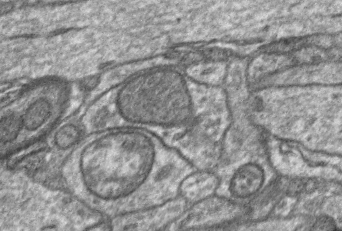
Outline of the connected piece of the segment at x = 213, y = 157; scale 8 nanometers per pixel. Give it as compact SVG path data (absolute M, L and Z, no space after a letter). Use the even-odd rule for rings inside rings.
M158 66L140 71L95 100L81 117L86 135L112 128L135 127L157 136L165 146L178 151L197 171L212 171L218 165L222 140L232 118L227 93L222 86L208 86L190 79L182 66Z

